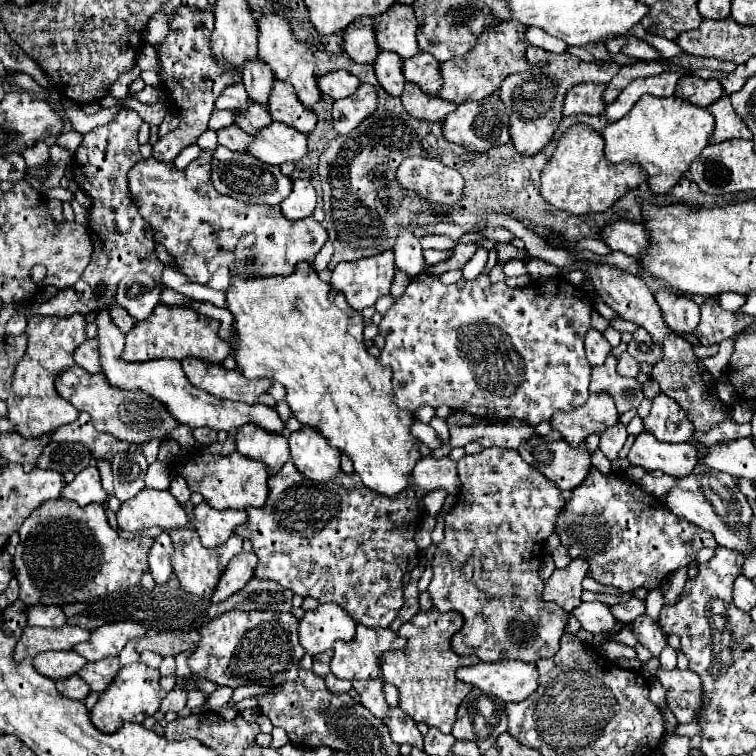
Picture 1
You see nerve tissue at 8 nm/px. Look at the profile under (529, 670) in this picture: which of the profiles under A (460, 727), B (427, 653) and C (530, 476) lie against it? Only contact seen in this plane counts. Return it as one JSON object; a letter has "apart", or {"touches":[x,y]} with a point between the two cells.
{"A":{"touches":[489,695]},"B":{"touches":[464,681]},"C":{"touches":[509,659]}}

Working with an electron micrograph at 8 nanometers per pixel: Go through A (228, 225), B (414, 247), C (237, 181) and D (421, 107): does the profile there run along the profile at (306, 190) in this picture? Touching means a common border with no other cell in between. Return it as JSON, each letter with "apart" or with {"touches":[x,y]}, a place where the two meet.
{"A":{"touches":[291,219]},"B":"apart","C":{"touches":[288,194]},"D":"apart"}

